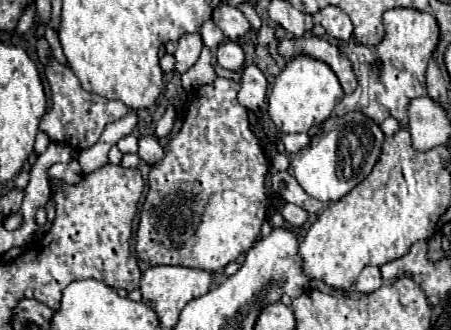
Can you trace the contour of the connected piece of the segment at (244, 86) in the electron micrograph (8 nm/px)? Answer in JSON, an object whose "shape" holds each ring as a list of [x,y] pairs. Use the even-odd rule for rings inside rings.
{"shape":[[[249,64],[240,81],[239,103],[251,112],[261,110],[265,106],[265,96],[267,96],[267,78],[255,64]]]}

